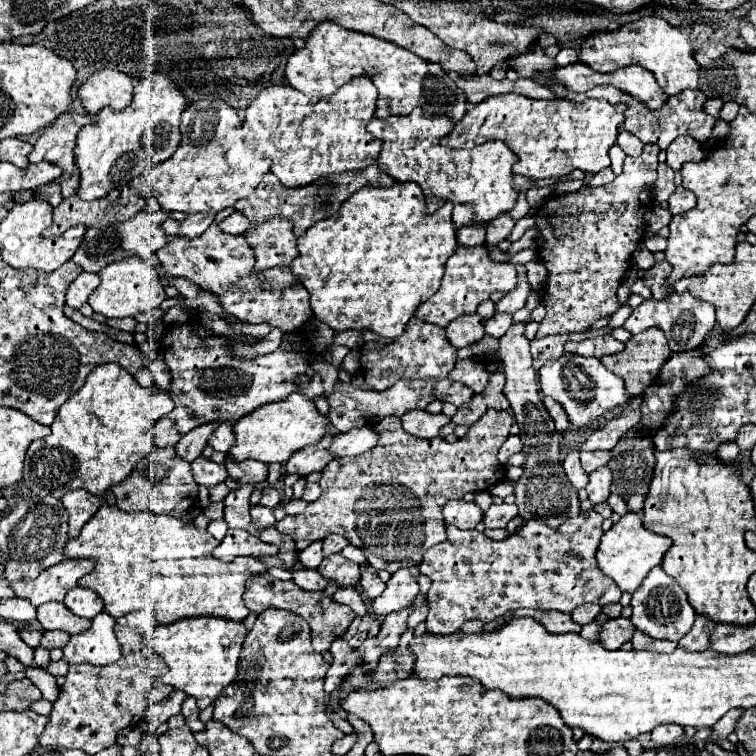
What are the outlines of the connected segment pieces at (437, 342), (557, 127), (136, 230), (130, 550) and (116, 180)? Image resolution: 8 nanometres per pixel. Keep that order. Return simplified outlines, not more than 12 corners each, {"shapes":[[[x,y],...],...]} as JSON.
{"shapes":[[[419,318],[391,344],[365,342],[367,388],[447,378],[457,348]],[[499,94],[441,140],[531,180],[611,166],[625,104]],[[165,210],[89,228],[73,262],[99,272],[141,256],[161,272]],[[103,504],[67,542],[78,585],[121,618],[243,622],[265,562],[209,532]],[[165,74],[77,136],[77,196],[103,198],[175,154],[187,104]]]}

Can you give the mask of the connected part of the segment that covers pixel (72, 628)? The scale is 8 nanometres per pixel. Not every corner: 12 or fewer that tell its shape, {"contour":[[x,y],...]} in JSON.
{"contour":[[61,602],[37,608],[45,630],[81,634],[91,620],[79,618]]}

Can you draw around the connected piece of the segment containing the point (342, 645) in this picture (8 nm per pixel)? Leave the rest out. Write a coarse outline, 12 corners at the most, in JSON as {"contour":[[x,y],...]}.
{"contour":[[341,638],[333,640],[333,662],[325,686],[331,692],[353,672],[357,654]]}

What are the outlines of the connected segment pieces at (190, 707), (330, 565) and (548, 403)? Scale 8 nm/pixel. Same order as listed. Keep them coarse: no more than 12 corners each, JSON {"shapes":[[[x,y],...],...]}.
{"shapes":[[[191,696],[181,704],[181,714],[193,734],[203,730],[199,708]],[[333,554],[317,568],[339,586],[355,586],[361,566]],[[543,398],[555,428],[565,432],[569,418],[553,398]]]}

